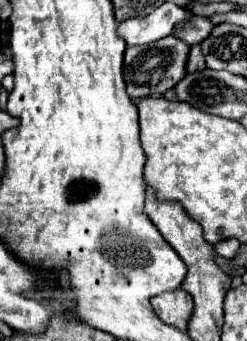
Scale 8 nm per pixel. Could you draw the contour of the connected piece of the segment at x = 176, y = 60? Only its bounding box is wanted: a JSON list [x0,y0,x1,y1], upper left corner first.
[123,35,189,99]

